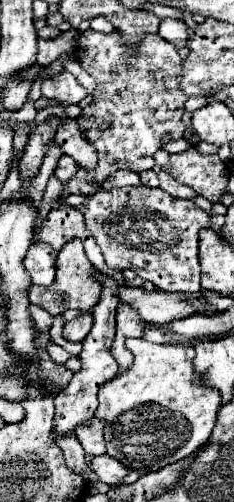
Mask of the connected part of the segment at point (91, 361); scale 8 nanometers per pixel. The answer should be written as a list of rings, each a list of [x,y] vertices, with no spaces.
[[[96,271],[96,279],[102,283],[102,295],[100,295],[100,301],[94,305],[92,309],[92,315],[94,315],[94,325],[92,325],[92,331],[88,333],[88,337],[82,341],[82,353],[78,355],[78,359],[82,361],[82,369],[78,373],[72,375],[70,383],[56,393],[56,417],[54,417],[54,431],[52,431],[52,437],[58,437],[58,435],[68,435],[76,429],[78,423],[86,421],[86,419],[92,419],[94,417],[94,411],[98,407],[98,389],[108,383],[110,379],[114,379],[118,375],[118,363],[116,359],[112,357],[112,351],[110,351],[110,343],[114,341],[114,331],[116,331],[116,305],[118,305],[118,281],[114,281],[112,277]]]

